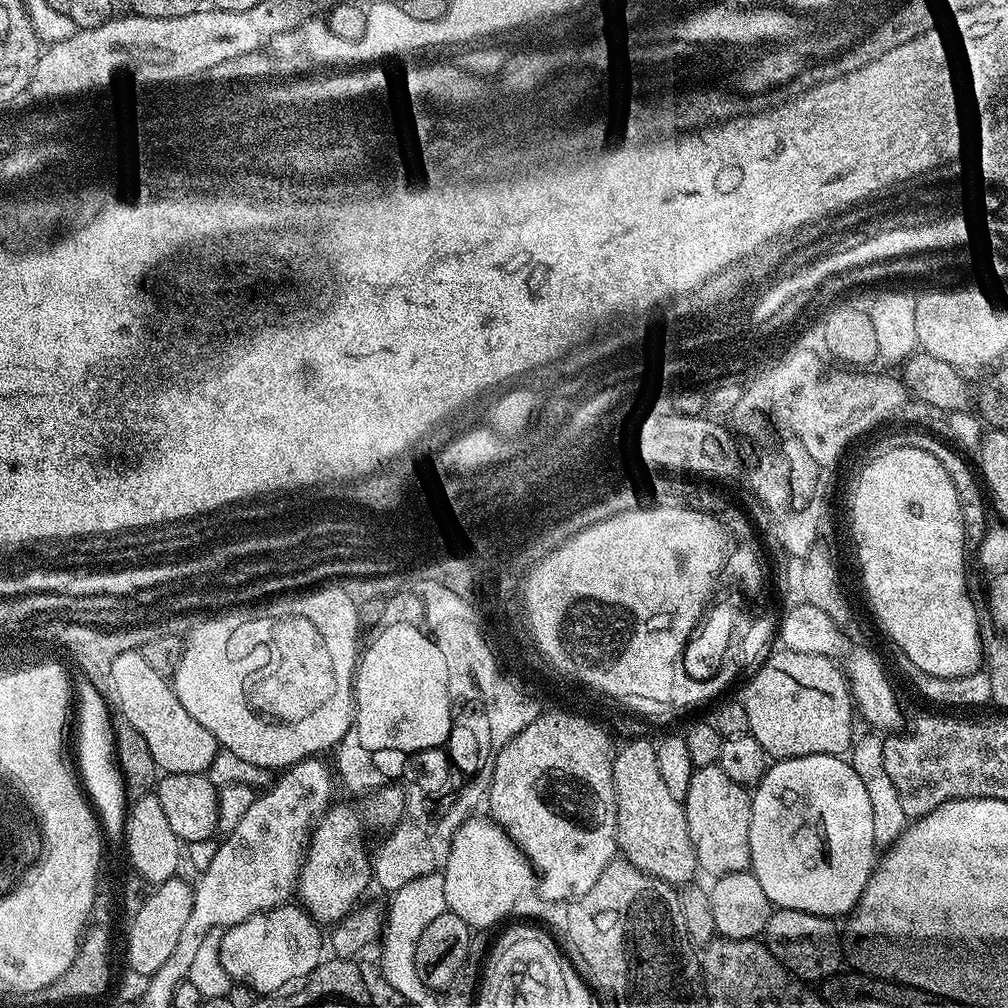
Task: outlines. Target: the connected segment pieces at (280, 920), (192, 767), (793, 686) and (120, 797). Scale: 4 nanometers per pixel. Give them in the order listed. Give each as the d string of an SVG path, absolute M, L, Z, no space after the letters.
M285 902L231 925L225 931L228 933L220 940L219 971L224 972L237 985L245 984L253 988L256 994L287 989L293 982L303 981L305 976L309 976L322 959L322 928L303 907L293 904Z
M139 651L122 652L111 664L112 688L116 688L114 700L122 720L134 726L146 738L161 773L194 774L207 773L217 751L214 734L194 722L186 714L186 706L178 702L178 694L172 689L169 677L158 674L142 659Z
M773 651L751 673L744 688L742 703L748 731L773 761L810 754L844 756L854 741L854 701L837 661L818 652L779 651Z
M72 672L70 680L63 684L64 700L68 703L68 728L61 731L61 737L66 743L68 759L76 769L91 805L100 808L105 837L113 838L121 832L121 825L126 821L126 793L117 763L114 724L110 719L108 704L105 703L104 694L99 693L81 674Z

